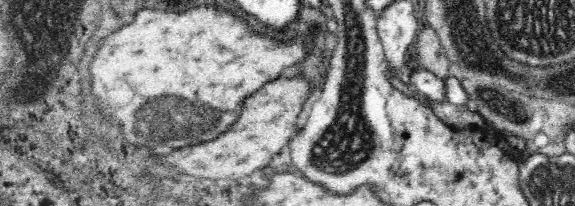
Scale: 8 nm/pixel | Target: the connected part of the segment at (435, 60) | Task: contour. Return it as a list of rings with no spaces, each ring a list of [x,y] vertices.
[[[422,26],[416,35],[415,43],[421,68],[444,78],[450,65],[438,32],[431,26]]]

